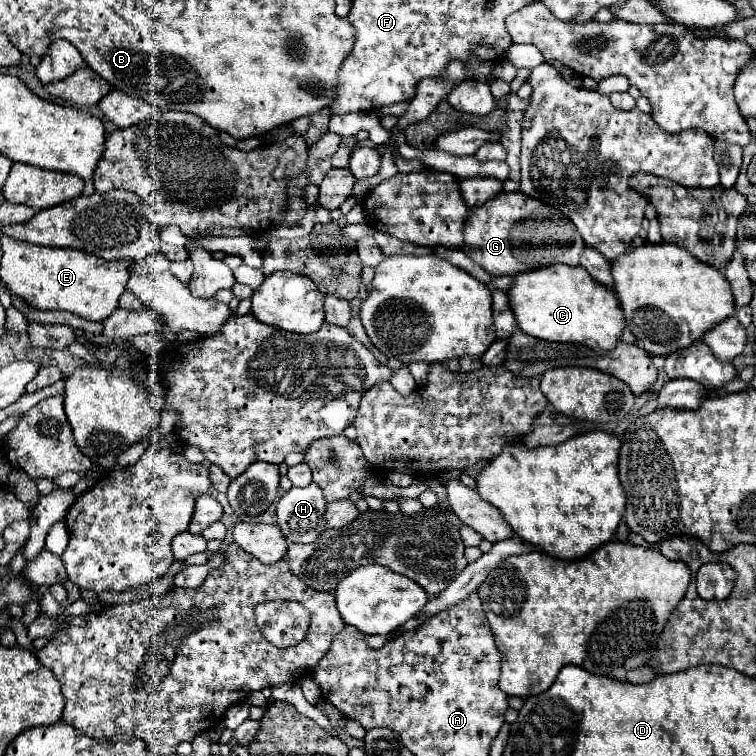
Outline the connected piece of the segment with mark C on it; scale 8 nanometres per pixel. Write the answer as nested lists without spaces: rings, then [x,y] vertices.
[[[557,263],[521,273],[509,289],[509,303],[521,331],[527,335],[557,343],[581,343],[597,353],[609,353],[625,329],[617,293],[601,287],[583,267]]]

